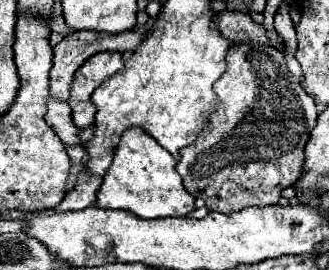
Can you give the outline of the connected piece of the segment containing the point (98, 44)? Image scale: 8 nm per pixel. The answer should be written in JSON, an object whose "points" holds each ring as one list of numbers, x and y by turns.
{"points":[[73,31,69,33,67,37,63,37,63,41,59,45,53,47,53,67,49,71,49,91,51,91,51,97,53,99,59,99,59,101,69,101,69,85,73,81,73,75,75,71,95,53,99,51,135,51,137,45,143,41,145,33,141,31,125,31,125,33,103,33,103,31]]}

